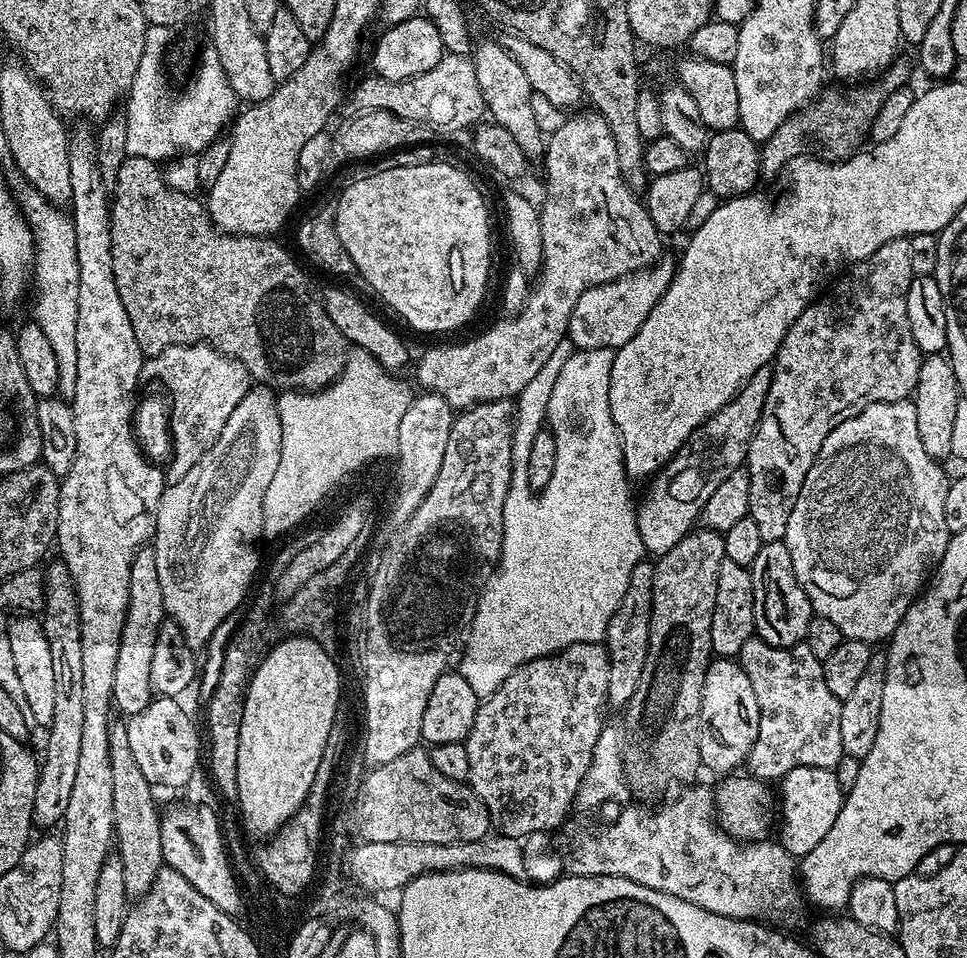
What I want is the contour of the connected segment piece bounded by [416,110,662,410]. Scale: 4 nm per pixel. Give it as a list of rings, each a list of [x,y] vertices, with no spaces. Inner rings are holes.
[[[587,111],[569,115],[565,123],[546,140],[542,165],[548,175],[548,189],[544,192],[544,204],[539,205],[544,260],[520,314],[501,318],[493,328],[486,329],[473,340],[428,348],[416,364],[416,380],[421,384],[421,389],[438,394],[453,410],[472,408],[475,404],[485,404],[491,400],[516,398],[533,381],[535,374],[557,348],[558,342],[566,339],[570,314],[586,290],[648,268],[661,259],[662,234],[654,222],[650,222],[643,199],[631,192],[620,177],[618,150],[614,150],[610,126],[606,126],[606,118],[602,118],[599,112]]]

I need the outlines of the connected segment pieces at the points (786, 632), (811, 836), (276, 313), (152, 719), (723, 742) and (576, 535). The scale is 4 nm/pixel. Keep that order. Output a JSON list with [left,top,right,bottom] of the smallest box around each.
[[750,540,814,648],[778,766,845,858],[110,156,350,392],[126,696,202,788],[700,658,758,774],[458,348,645,698]]

